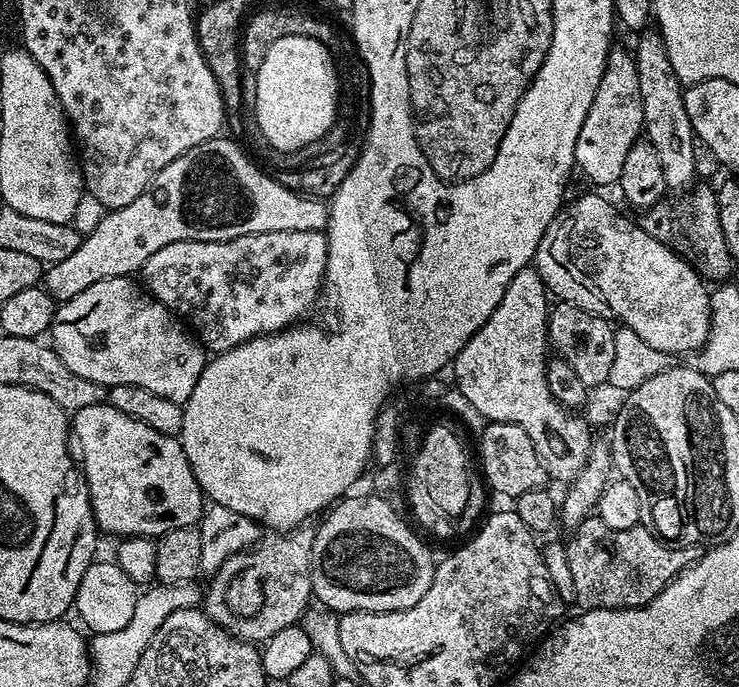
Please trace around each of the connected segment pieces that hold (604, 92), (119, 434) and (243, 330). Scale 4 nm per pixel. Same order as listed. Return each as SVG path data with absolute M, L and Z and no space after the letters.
M620 46L613 47L608 53L608 64L602 82L598 82L594 102L590 102L586 122L582 122L582 130L578 130L575 167L579 171L581 168L585 178L596 184L615 185L622 174L622 162L626 162L626 154L630 154L630 146L641 139L643 126L642 90L638 86L633 53Z
M107 402L86 406L75 412L70 428L75 443L76 440L80 443L79 459L82 461L84 480L88 484L92 517L96 519L97 529L101 533L109 532L115 538L159 538L175 528L190 528L201 523L206 497L194 478L194 470L177 437L158 434L158 430L150 430L146 422L138 422L138 418L130 418L130 414L122 414L122 410Z
M310 230L267 232L233 240L187 240L162 246L158 254L144 263L142 277L147 291L186 322L209 353L219 354L256 336L270 336L301 323L315 306L316 295L321 295L327 257L327 235Z

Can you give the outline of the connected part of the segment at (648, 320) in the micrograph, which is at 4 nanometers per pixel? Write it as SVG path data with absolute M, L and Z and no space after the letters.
M580 196L570 204L556 213L534 257L534 267L544 280L545 289L553 297L577 304L587 312L620 320L616 322L632 328L646 346L654 346L659 352L692 354L703 348L712 329L712 297L699 271L678 253L671 252L665 241L646 234L635 219L623 216L606 197Z

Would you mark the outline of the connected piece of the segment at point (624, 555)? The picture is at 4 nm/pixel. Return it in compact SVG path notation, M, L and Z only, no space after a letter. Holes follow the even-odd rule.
M598 518L582 521L569 536L572 537L566 540L566 547L570 574L574 574L576 604L584 610L632 608L632 600L636 600L636 580L640 580L640 596L649 604L673 576L679 576L702 555L696 546L669 546L651 527L610 530L610 526ZM636 560L644 560L644 564L636 564ZM648 560L668 560L668 564L648 564Z

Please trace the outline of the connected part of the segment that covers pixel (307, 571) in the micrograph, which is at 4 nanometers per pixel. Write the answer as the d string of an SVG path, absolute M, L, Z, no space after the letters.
M308 526L293 528L290 532L268 534L247 551L233 552L219 561L219 568L208 580L202 596L202 610L231 636L249 642L267 642L280 630L295 625L309 611L312 594L312 547L315 531Z

